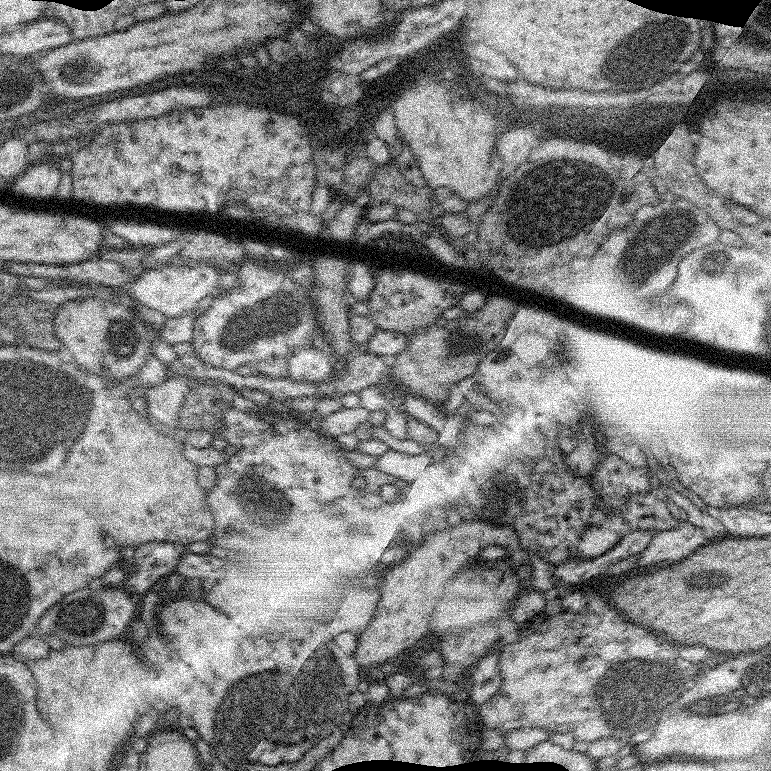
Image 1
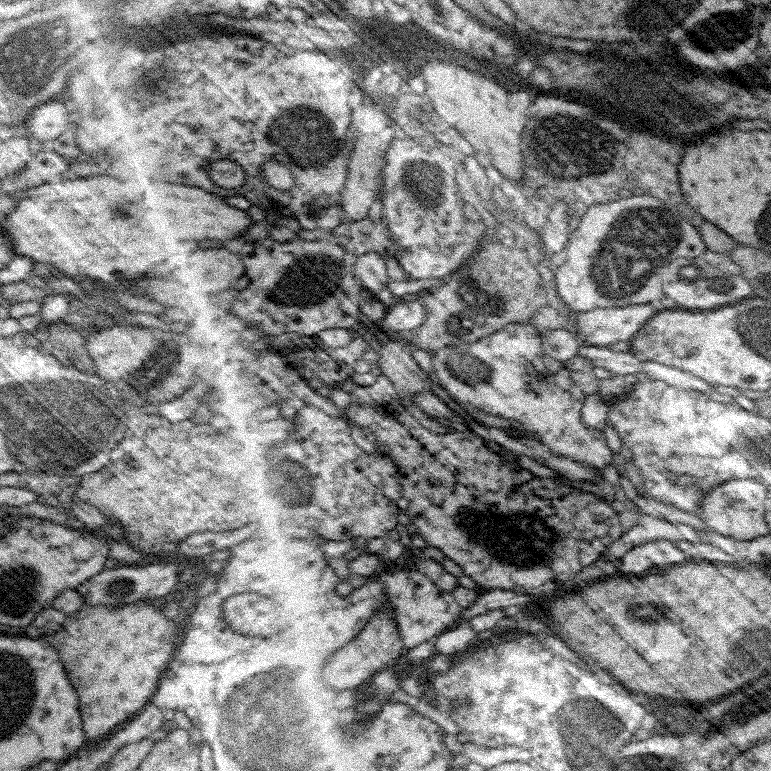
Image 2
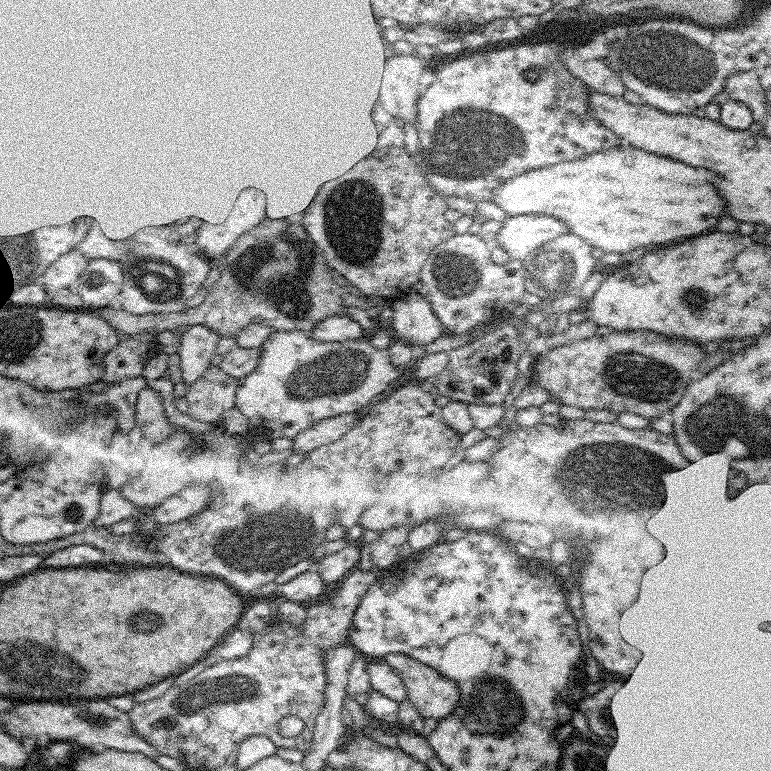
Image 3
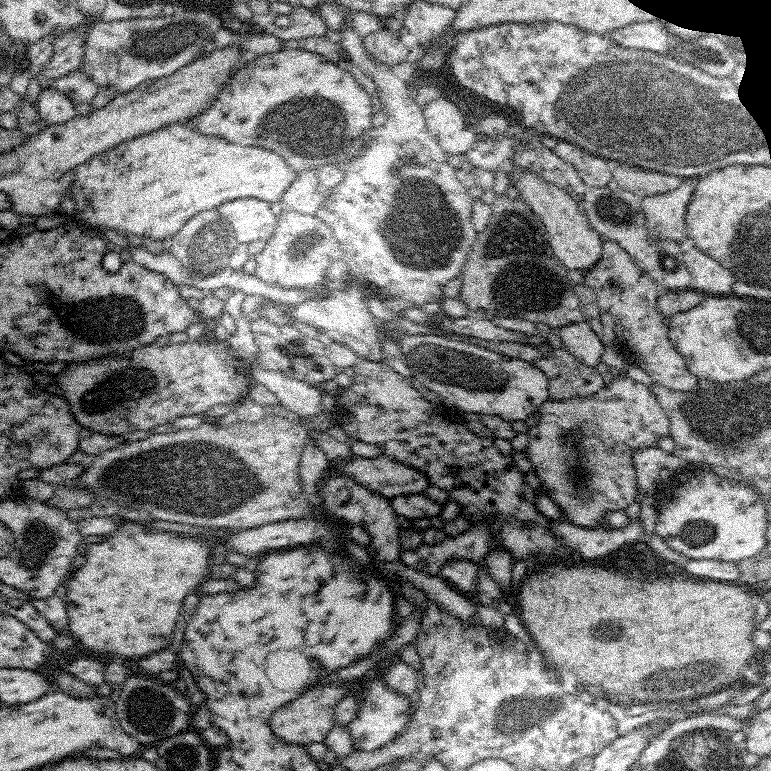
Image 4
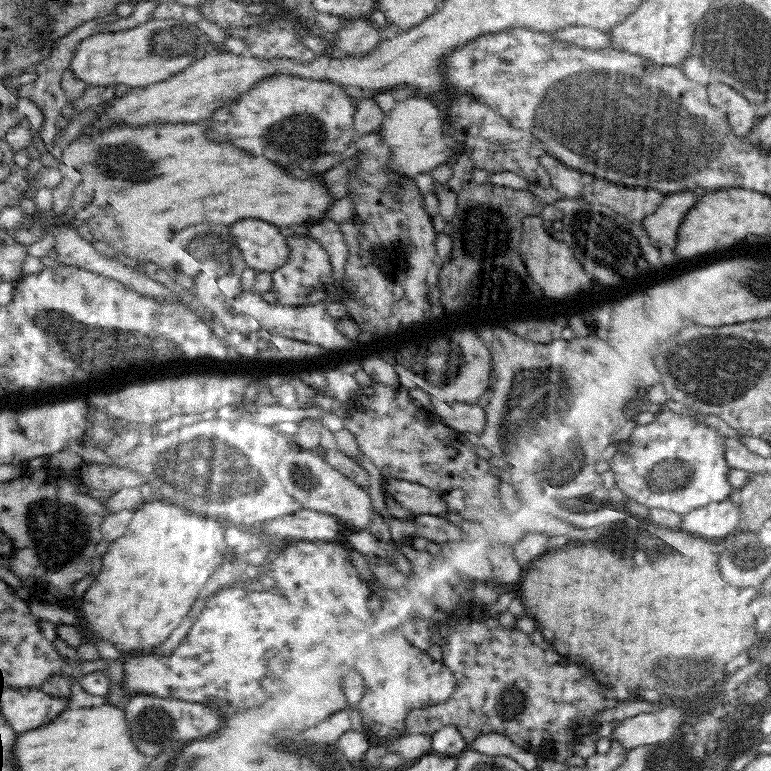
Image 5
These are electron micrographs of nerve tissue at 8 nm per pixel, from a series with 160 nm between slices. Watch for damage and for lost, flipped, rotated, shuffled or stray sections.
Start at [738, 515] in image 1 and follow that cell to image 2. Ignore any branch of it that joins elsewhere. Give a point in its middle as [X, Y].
[649, 529]

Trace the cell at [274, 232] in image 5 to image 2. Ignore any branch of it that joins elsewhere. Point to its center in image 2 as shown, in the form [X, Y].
[178, 214]

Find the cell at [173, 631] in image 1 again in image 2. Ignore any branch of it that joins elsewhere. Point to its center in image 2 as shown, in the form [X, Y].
[253, 615]

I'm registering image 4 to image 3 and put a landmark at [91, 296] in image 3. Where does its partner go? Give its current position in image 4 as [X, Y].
[683, 290]

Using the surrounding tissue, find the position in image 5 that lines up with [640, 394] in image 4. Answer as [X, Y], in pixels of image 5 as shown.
[606, 366]

